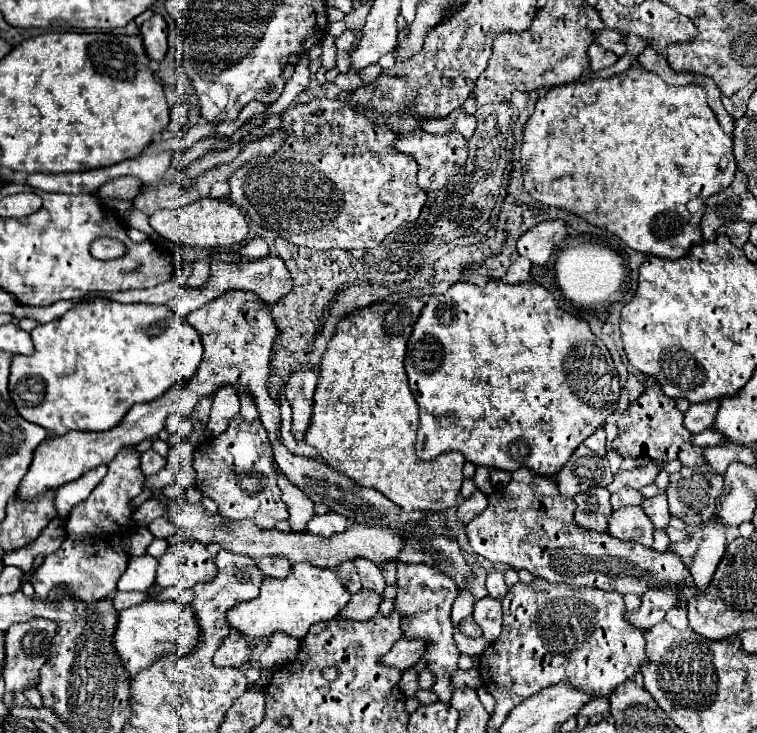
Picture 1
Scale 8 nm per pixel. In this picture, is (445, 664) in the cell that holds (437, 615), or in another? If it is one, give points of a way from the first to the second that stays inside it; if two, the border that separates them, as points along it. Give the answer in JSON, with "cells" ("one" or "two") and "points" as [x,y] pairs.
{"cells":"one","points":[[429,623],[442,646]]}

